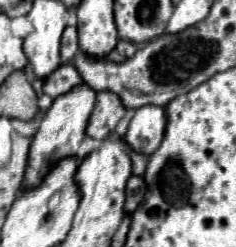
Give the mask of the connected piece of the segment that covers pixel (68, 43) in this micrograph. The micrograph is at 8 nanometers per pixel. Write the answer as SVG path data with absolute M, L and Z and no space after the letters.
M67 26L61 38L61 62L71 62L71 58L79 52L79 44L77 44L77 28L75 26Z

